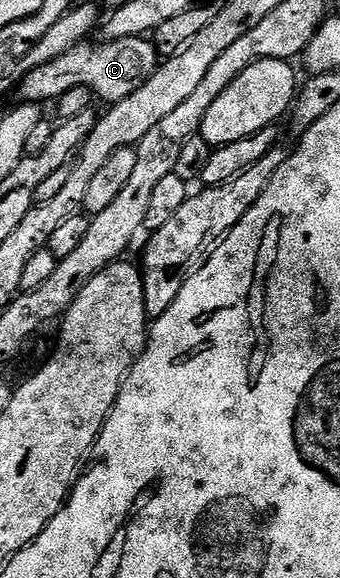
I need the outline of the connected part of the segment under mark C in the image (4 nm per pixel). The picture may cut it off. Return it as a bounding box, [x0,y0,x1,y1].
[18,37,156,104]

